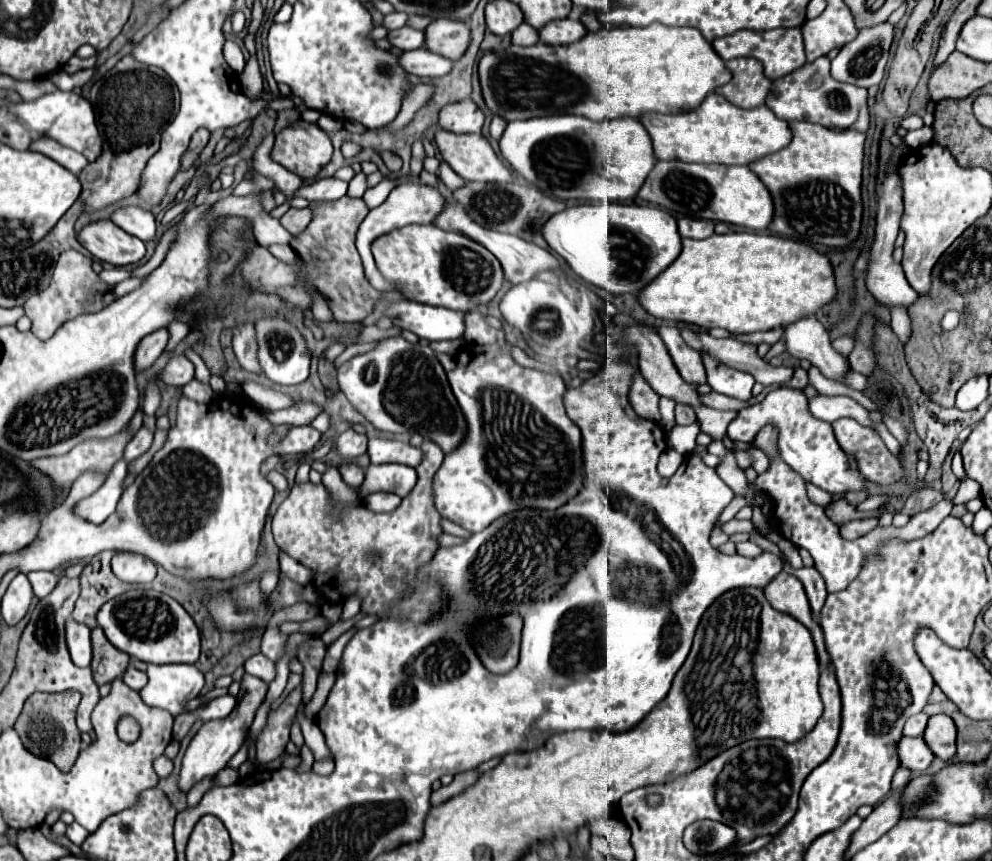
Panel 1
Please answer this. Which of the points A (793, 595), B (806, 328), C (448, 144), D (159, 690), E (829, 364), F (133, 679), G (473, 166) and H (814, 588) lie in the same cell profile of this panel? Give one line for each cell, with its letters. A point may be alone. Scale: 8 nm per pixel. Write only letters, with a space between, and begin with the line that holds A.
A
B E
C G
D
F
H

